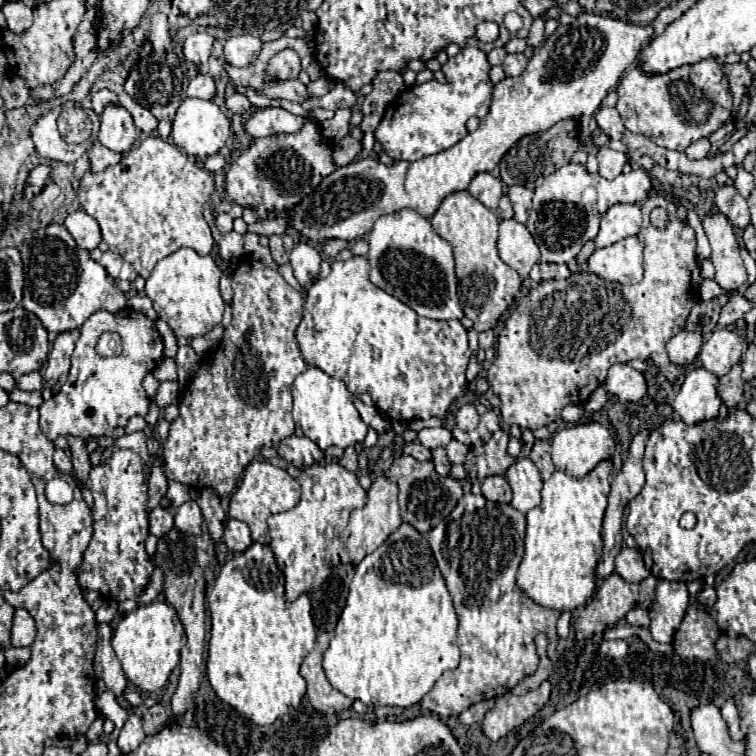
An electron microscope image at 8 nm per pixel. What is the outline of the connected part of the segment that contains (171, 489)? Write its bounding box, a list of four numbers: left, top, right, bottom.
[166,481,192,509]

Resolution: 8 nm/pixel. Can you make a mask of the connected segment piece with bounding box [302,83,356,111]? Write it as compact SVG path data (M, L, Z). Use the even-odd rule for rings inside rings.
M336 83L332 87L332 91L324 97L316 97L316 99L308 99L302 103L302 107L312 109L312 107L324 107L324 109L340 109L340 107L354 107L356 105L356 93L344 85L344 83Z

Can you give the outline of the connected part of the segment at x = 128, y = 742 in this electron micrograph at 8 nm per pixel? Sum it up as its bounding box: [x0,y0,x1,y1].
[118,713,144,753]

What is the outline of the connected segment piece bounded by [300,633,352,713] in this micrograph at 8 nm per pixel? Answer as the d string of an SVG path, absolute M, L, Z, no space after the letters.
M328 633L318 635L314 649L302 661L300 675L304 677L304 681L308 685L308 697L310 697L312 707L322 713L338 713L338 711L350 709L352 701L348 697L344 697L340 691L336 691L328 683L328 679L322 671L322 655L328 649L328 641L330 641Z

